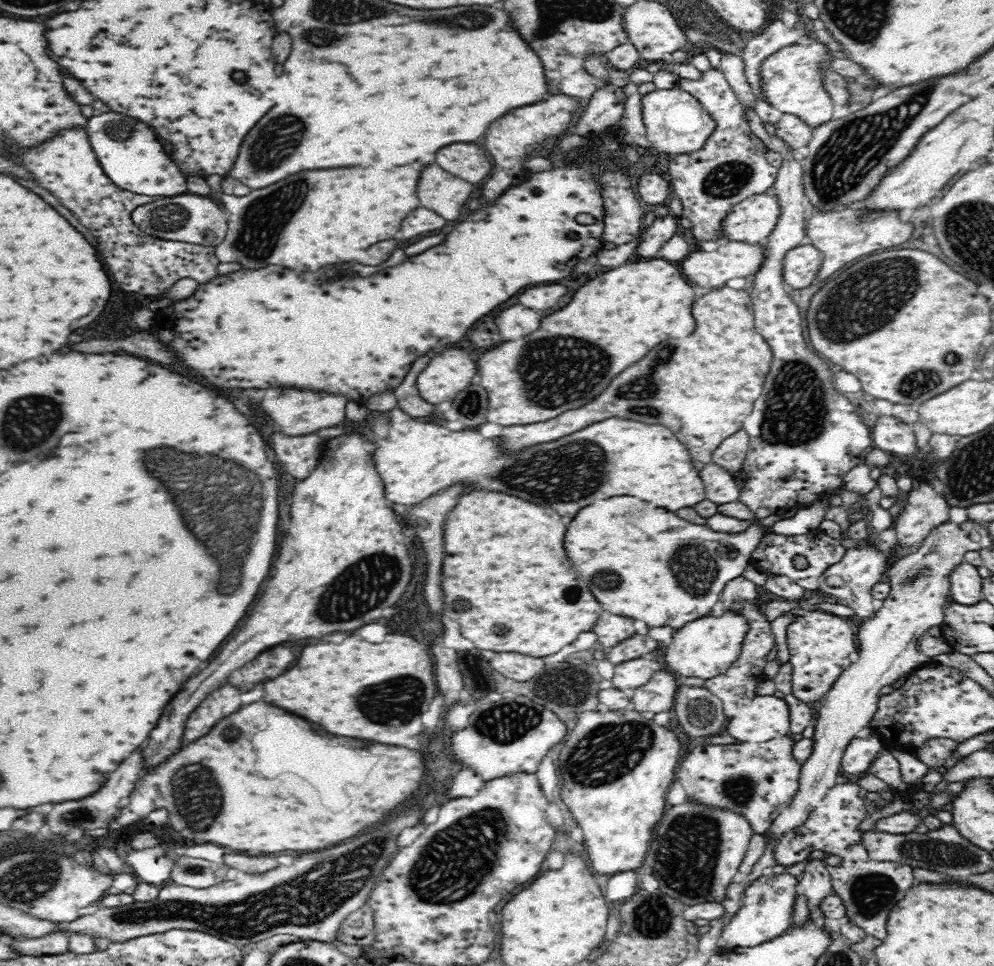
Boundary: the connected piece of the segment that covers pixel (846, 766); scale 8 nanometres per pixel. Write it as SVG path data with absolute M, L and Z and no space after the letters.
M859 735L844 749L841 770L846 774L868 772L879 753L883 753L882 741L874 735Z

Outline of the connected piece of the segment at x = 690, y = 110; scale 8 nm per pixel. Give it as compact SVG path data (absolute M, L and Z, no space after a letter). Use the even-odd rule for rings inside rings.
M679 88L655 89L642 95L642 120L650 144L668 154L691 153L704 144L714 128L711 116L702 108L696 97Z

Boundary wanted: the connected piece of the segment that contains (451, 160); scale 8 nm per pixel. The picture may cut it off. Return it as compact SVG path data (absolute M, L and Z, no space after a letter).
M472 142L448 144L448 148L440 148L440 152L436 152L436 162L444 170L474 184L484 180L492 168L486 154Z

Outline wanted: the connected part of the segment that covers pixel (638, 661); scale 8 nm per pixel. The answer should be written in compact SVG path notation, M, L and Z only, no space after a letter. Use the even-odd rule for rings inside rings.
M643 657L627 660L616 665L611 681L614 683L614 688L619 690L636 689L652 679L656 668L658 666L654 666L650 660Z

